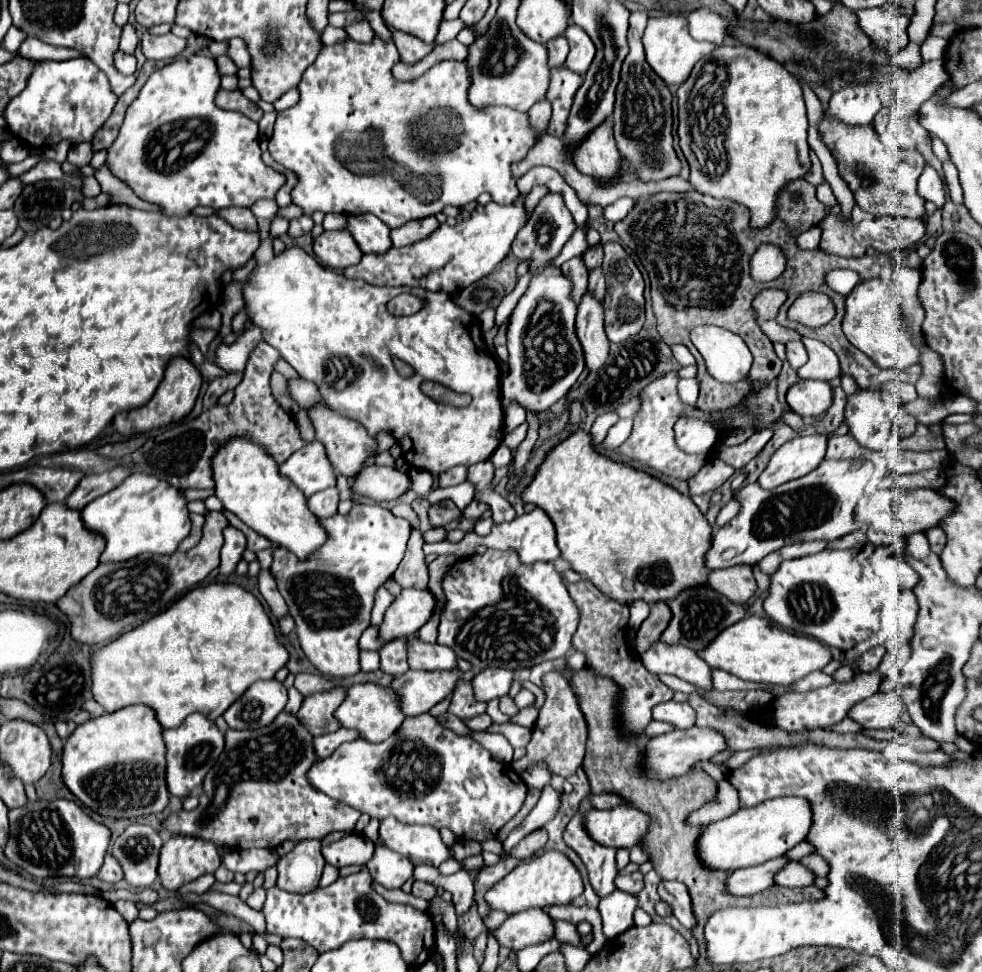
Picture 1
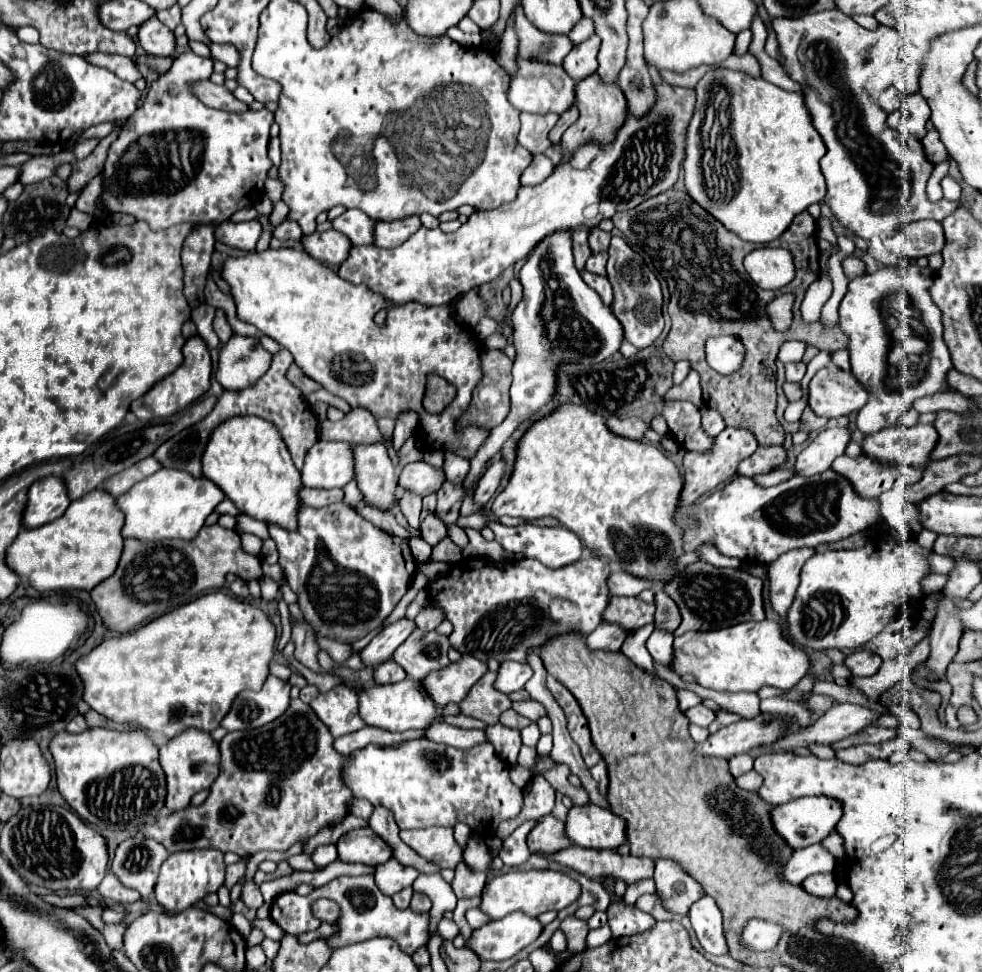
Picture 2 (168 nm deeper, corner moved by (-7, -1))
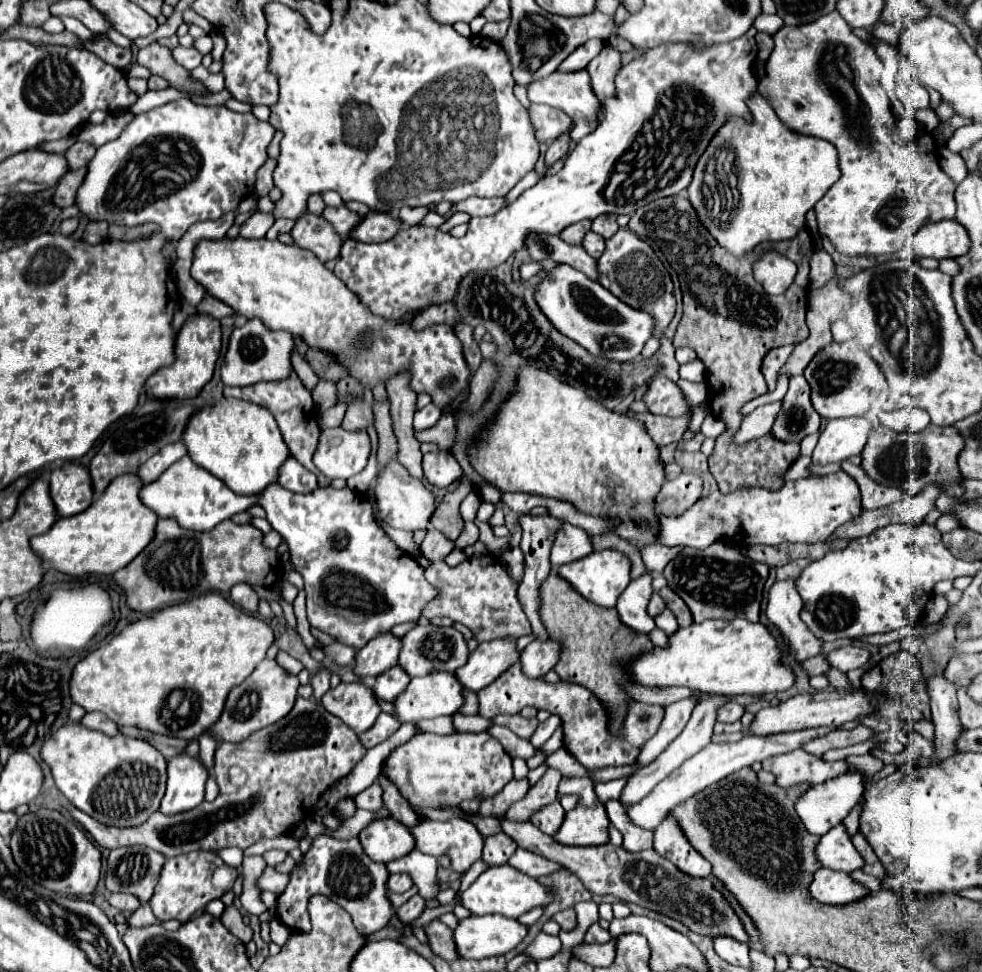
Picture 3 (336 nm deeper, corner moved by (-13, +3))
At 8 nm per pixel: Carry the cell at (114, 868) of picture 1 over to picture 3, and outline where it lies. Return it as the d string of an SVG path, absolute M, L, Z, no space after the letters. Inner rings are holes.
M117 893L117 895L109 895L109 903L113 907L117 907L119 911L127 911L127 913L133 913L139 909L139 901L133 897L133 895L127 895L127 893Z

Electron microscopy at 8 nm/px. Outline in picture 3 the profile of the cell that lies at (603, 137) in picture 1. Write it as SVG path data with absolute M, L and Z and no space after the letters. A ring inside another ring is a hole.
M605 45L603 51L587 65L587 71L591 75L591 85L595 95L601 99L601 103L615 95L615 87L613 87L613 79L617 75L621 67L621 57L619 51L613 49L611 45Z

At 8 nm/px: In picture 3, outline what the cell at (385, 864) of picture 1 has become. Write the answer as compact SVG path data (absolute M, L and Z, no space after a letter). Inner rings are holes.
M401 873L401 875L391 875L389 877L389 891L391 893L405 893L407 889L411 889L413 881L407 873Z

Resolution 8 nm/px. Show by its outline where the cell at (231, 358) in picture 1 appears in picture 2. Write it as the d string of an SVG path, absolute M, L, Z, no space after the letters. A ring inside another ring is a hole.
M233 335L219 351L219 367L215 379L227 391L251 387L271 367L271 353L265 351L257 337Z

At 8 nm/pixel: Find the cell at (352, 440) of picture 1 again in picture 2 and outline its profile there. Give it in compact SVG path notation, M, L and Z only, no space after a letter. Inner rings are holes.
M353 443L355 481L365 499L379 507L391 509L397 491L397 469L393 467L383 443Z

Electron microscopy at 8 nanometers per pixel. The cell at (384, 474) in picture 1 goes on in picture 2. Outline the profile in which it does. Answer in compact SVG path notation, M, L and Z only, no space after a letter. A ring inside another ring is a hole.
M425 461L405 465L399 475L399 487L415 495L435 493L443 481L445 481L445 473L441 469L427 465Z

